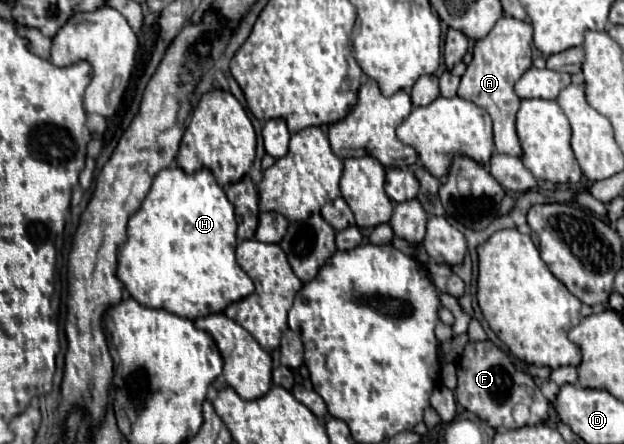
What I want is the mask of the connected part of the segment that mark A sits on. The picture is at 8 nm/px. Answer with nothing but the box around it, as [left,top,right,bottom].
[457,17,533,157]

